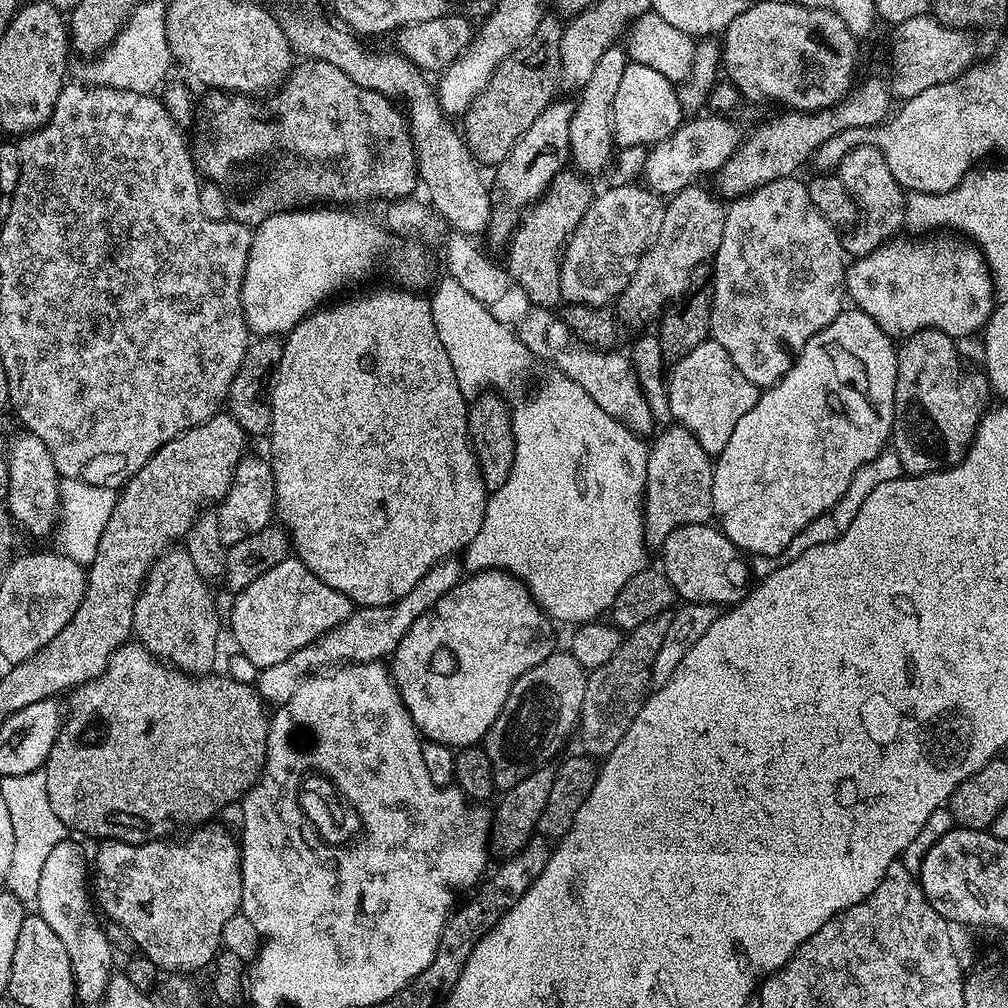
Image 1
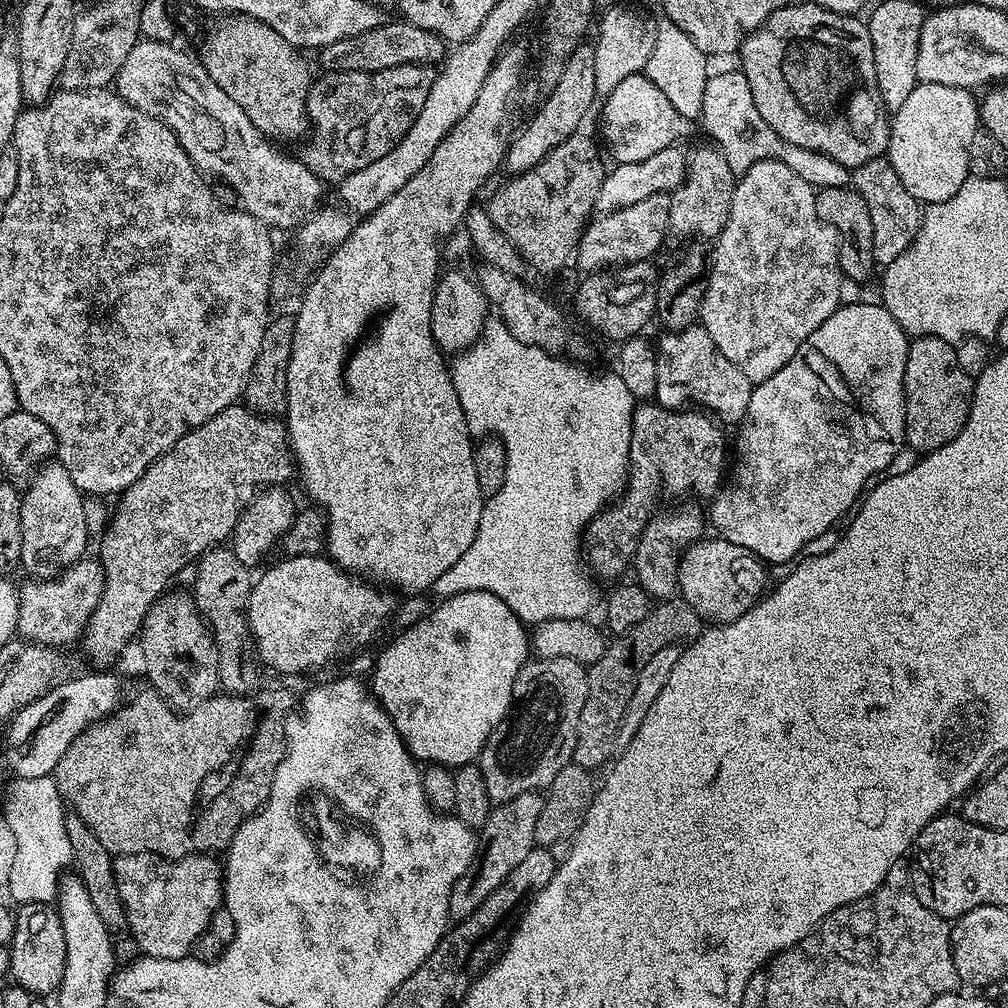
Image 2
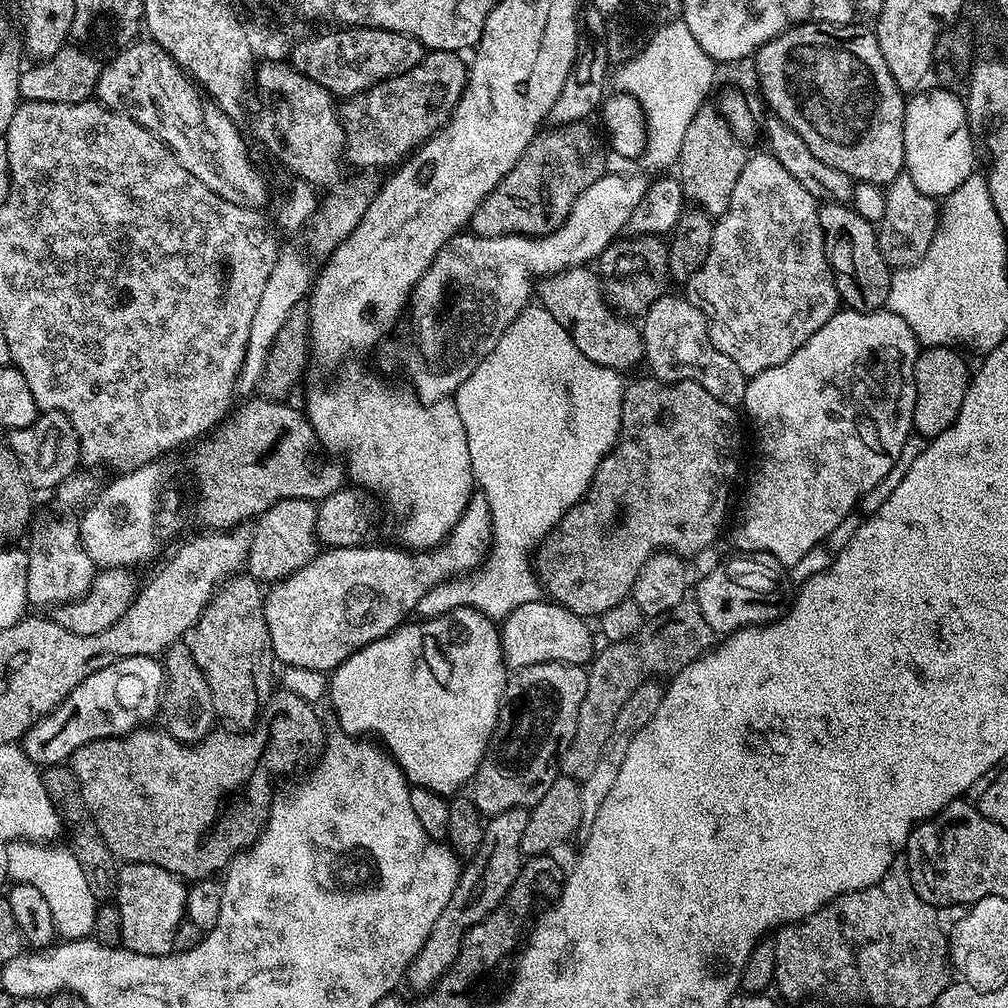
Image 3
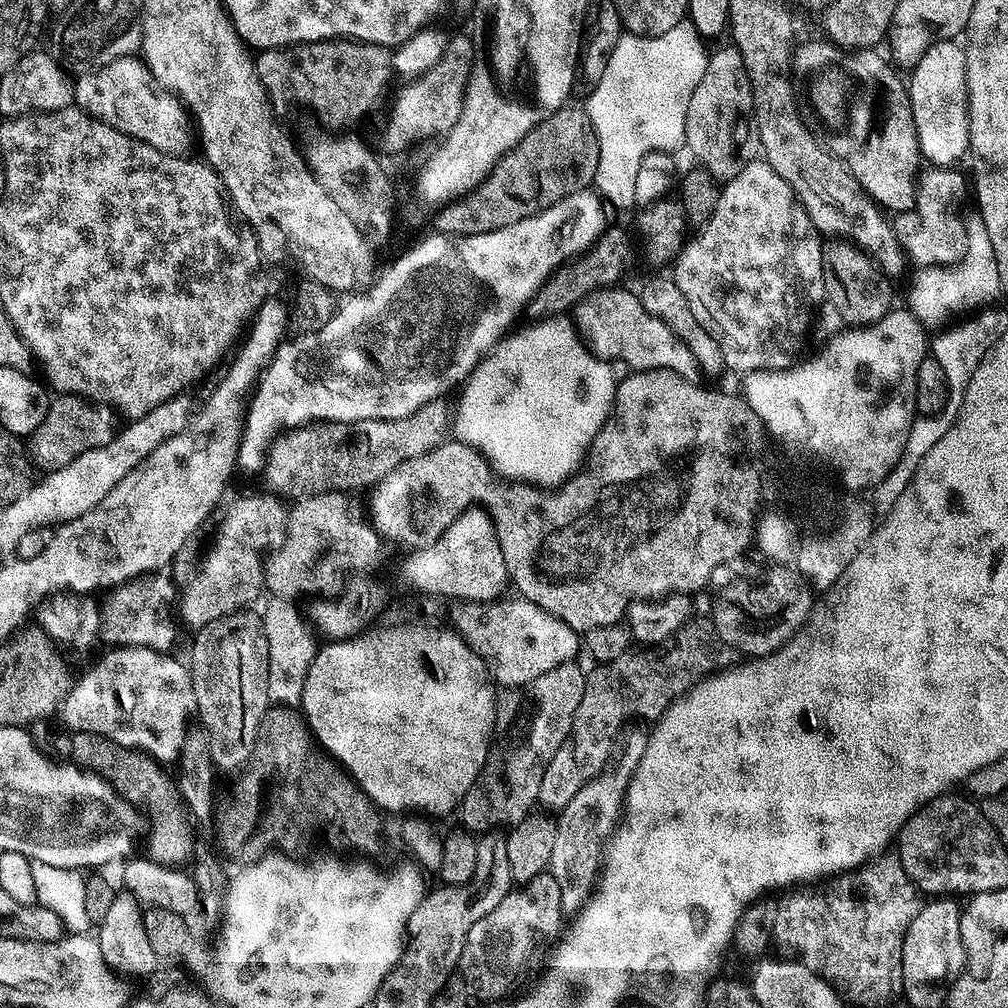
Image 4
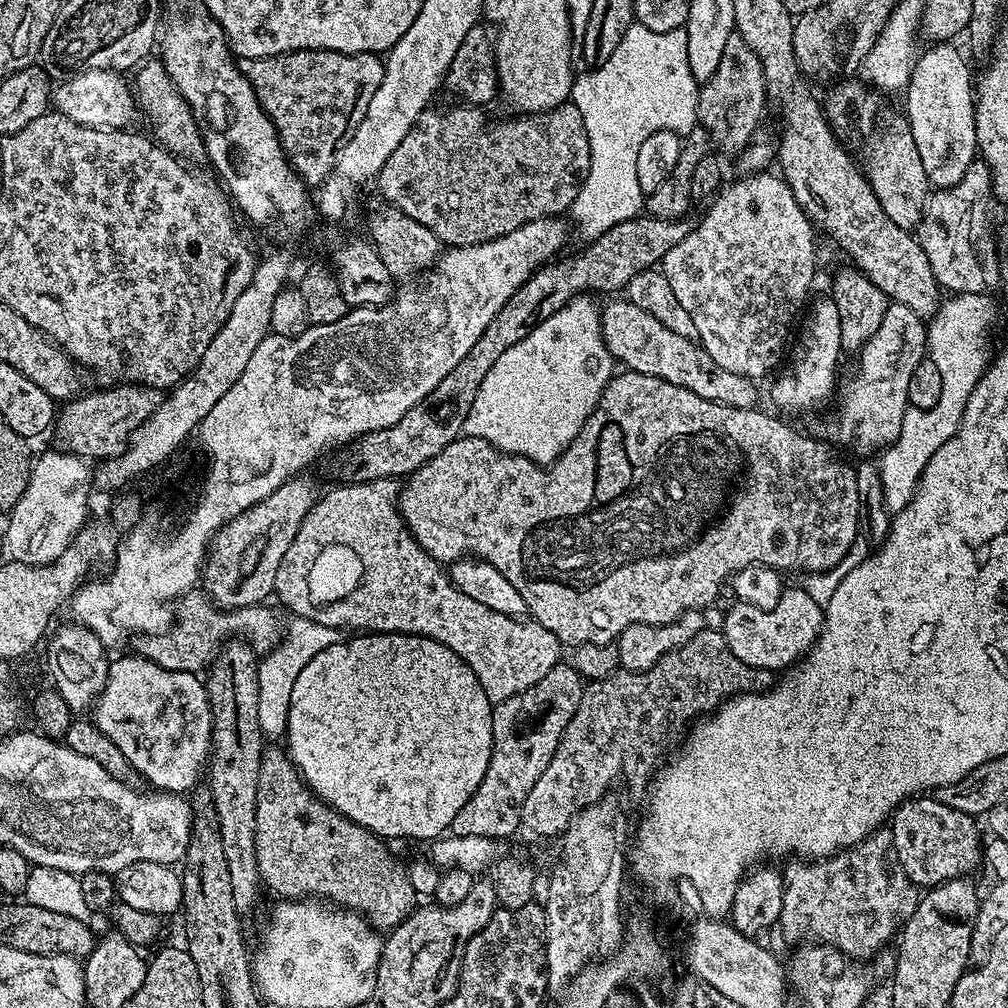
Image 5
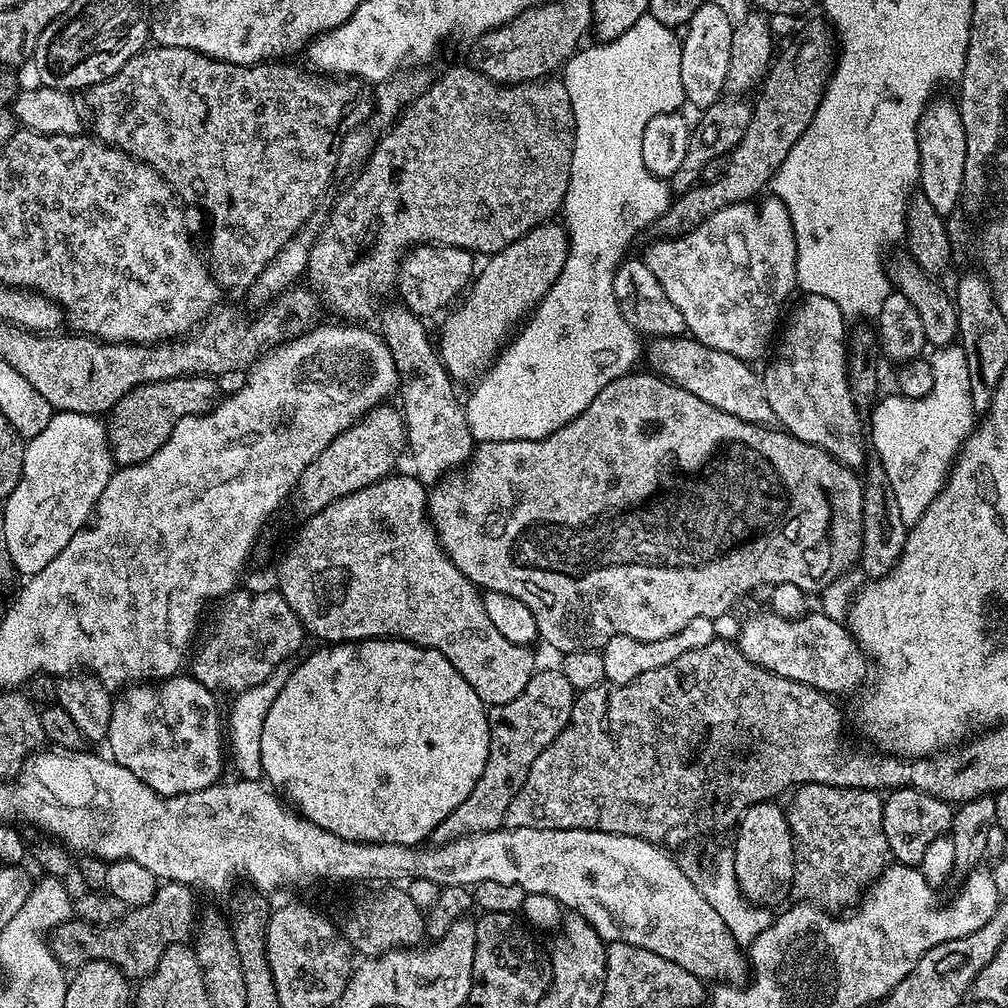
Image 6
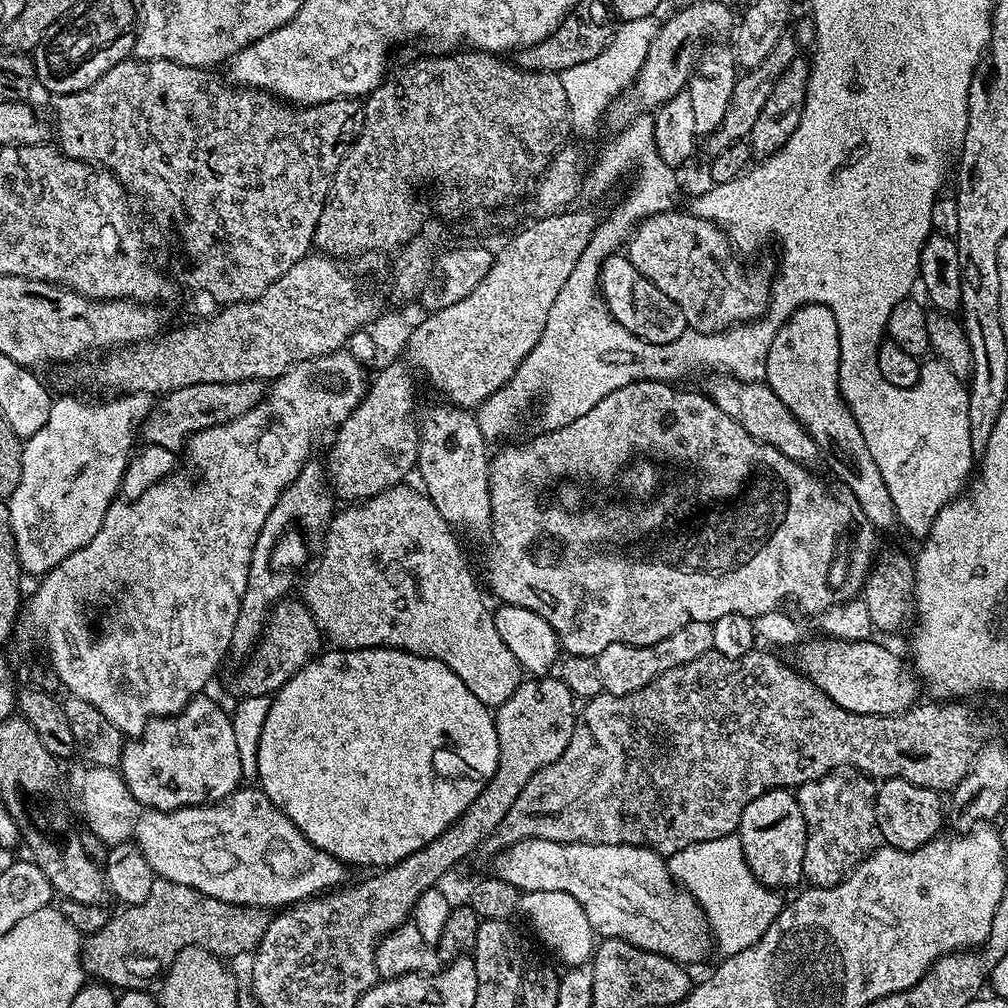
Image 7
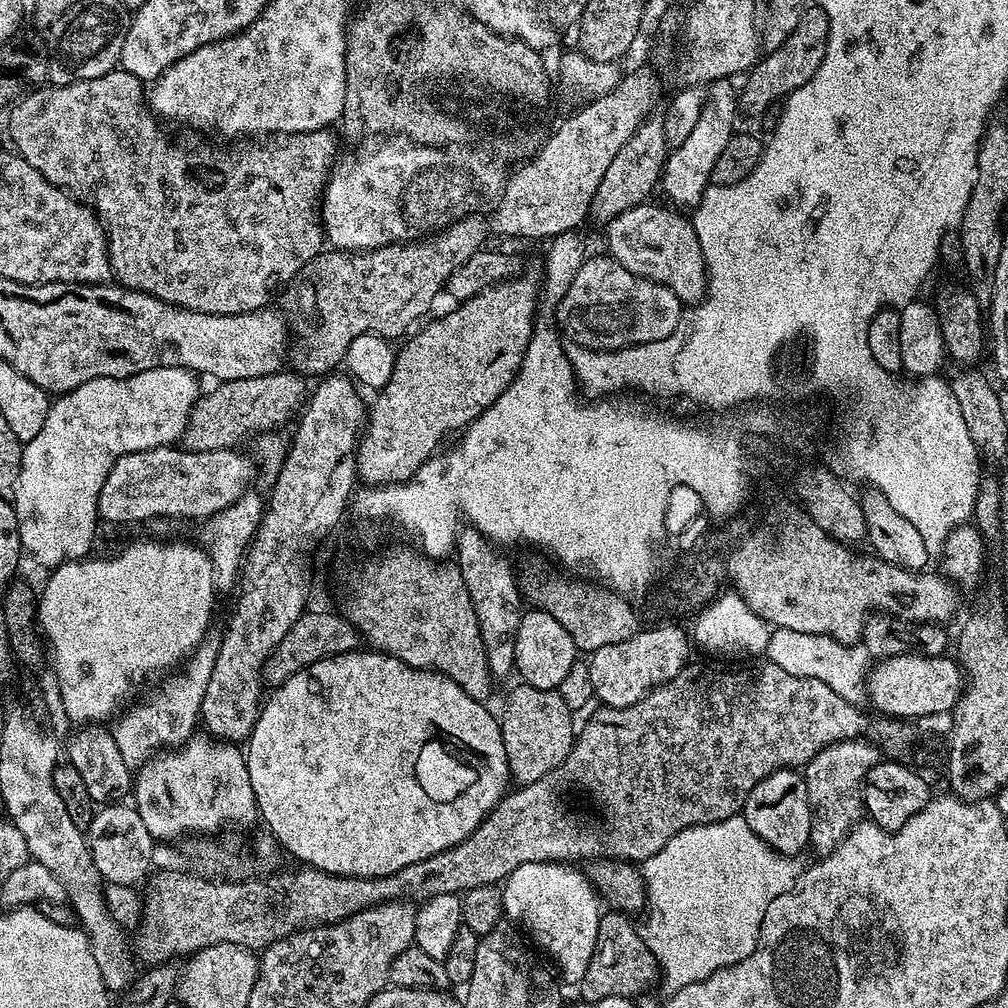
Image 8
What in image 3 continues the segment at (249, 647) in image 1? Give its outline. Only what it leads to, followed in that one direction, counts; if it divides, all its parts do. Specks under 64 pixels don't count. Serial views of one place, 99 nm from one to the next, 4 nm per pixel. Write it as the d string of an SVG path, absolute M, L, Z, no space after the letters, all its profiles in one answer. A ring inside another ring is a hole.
M482 494L467 497L462 518L448 530L448 537L431 550L405 550L400 548L329 548L317 551L306 566L294 570L285 580L277 580L267 589L264 598L266 626L272 643L272 654L281 665L305 668L315 672L331 673L350 654L370 642L390 634L416 612L418 602L435 584L459 578L479 569L492 542L490 506Z

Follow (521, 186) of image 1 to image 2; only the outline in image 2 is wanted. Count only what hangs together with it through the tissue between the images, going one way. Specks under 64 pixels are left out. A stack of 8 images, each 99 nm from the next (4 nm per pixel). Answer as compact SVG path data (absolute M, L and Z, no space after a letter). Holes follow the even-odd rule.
M588 42L577 44L575 50L568 56L558 82L545 95L548 97L541 102L540 109L529 118L528 125L513 140L511 137L506 148L506 168L509 168L509 173L519 174L538 166L538 162L542 162L542 158L546 158L546 154L550 154L554 146L566 142L566 138L581 131L580 123L587 118L592 103L596 100L596 104L598 100L594 78L594 56L593 45Z

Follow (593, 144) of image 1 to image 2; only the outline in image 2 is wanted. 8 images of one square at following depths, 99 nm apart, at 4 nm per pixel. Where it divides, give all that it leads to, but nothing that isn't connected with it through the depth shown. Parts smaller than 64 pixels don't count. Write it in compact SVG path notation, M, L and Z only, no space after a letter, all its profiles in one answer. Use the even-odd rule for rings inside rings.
M614 6L603 14L593 43L597 95L610 94L624 78L643 71L656 45L659 25L659 21L652 15L632 6Z

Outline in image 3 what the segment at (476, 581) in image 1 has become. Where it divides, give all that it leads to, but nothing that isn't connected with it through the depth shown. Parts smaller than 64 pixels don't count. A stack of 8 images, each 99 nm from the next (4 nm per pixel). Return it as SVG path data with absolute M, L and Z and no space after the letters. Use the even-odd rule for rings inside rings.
M455 608L444 616L434 616L424 618L419 621L421 624L405 622L390 634L370 642L364 648L360 648L346 662L342 662L338 667L332 669L328 681L326 693L327 703L332 703L332 708L336 711L336 720L340 723L341 733L358 736L361 738L371 734L386 749L389 756L396 761L396 765L404 771L409 785L434 790L439 796L448 798L459 793L460 788L469 783L475 776L478 766L482 762L484 752L488 749L488 744L492 740L492 732L496 728L496 723L500 721L500 710L504 703L504 687L508 685L510 669L504 662L504 652L500 648L500 628L486 614L482 614L473 608Z

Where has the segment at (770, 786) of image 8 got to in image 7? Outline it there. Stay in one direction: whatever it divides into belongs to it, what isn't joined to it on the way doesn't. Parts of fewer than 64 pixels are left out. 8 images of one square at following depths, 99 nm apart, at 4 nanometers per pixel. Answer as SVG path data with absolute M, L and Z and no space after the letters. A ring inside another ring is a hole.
M771 788L751 800L746 810L742 810L738 835L744 860L760 884L770 890L785 890L804 880L806 822L802 818L800 801L795 791Z

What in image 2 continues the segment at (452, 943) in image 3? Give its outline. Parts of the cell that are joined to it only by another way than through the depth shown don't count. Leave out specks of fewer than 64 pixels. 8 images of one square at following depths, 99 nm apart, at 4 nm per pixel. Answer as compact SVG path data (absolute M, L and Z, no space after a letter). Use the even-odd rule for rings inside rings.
M527 792L518 794L518 798L510 798L510 802L493 807L484 827L478 832L476 860L452 887L448 914L453 921L459 922L474 915L478 906L482 906L482 902L486 902L486 898L490 898L490 894L494 894L494 890L498 890L498 886L510 878L510 873L526 859L526 854L537 847L535 827L543 804L544 796L540 792Z

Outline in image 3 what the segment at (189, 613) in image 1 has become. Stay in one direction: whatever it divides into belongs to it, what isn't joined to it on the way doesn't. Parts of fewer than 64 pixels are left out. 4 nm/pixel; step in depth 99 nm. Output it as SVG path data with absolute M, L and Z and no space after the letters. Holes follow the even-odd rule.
M177 642L163 653L164 666L164 694L162 697L163 727L180 744L198 744L205 740L209 732L213 731L218 717L212 708L212 695L206 678L194 662L192 649L187 643Z

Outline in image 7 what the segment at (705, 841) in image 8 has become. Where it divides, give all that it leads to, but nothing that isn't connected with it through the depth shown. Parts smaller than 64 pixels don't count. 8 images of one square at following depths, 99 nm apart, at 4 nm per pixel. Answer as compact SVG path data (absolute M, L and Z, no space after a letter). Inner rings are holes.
M739 835L691 844L667 857L668 872L699 902L708 919L711 939L724 956L733 956L758 942L782 907L781 893L760 884L744 860Z

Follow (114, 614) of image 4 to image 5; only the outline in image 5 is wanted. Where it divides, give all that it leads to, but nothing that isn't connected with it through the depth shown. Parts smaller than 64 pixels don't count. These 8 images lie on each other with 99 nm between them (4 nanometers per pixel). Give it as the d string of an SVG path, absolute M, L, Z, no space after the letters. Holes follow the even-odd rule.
M193 590L180 597L174 604L174 619L171 628L159 636L136 634L131 637L131 651L135 655L153 660L158 666L175 672L203 673L216 659L222 645L233 639L243 638L251 644L253 652L265 654L280 643L282 620L267 603L249 608L221 610L208 599L203 591Z

